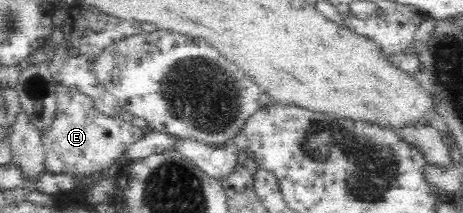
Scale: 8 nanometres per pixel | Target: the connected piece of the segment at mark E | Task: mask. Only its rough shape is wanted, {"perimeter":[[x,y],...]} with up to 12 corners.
{"perimeter":[[56,86],[42,141],[49,173],[90,177],[144,138]]}

